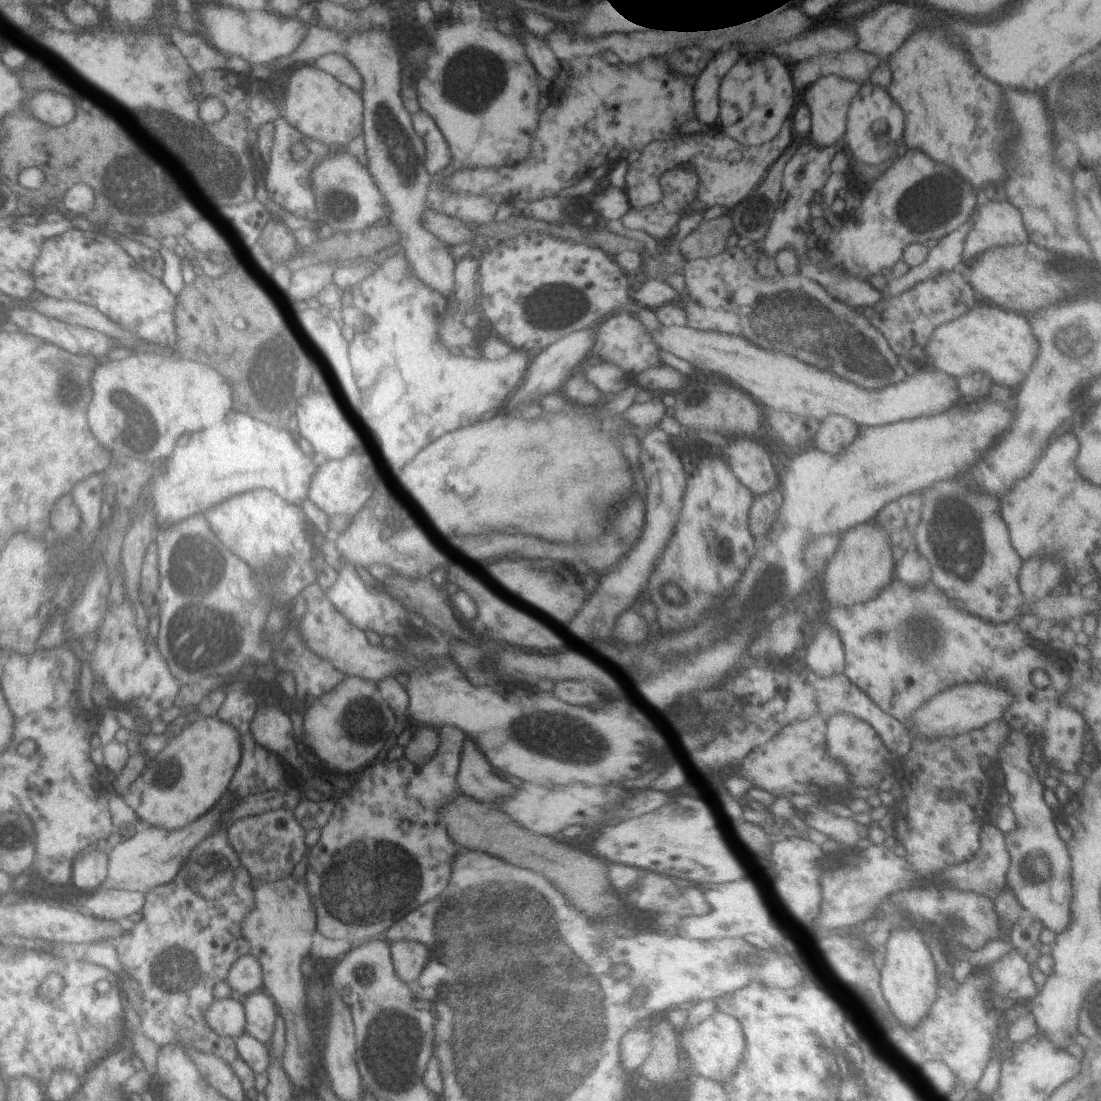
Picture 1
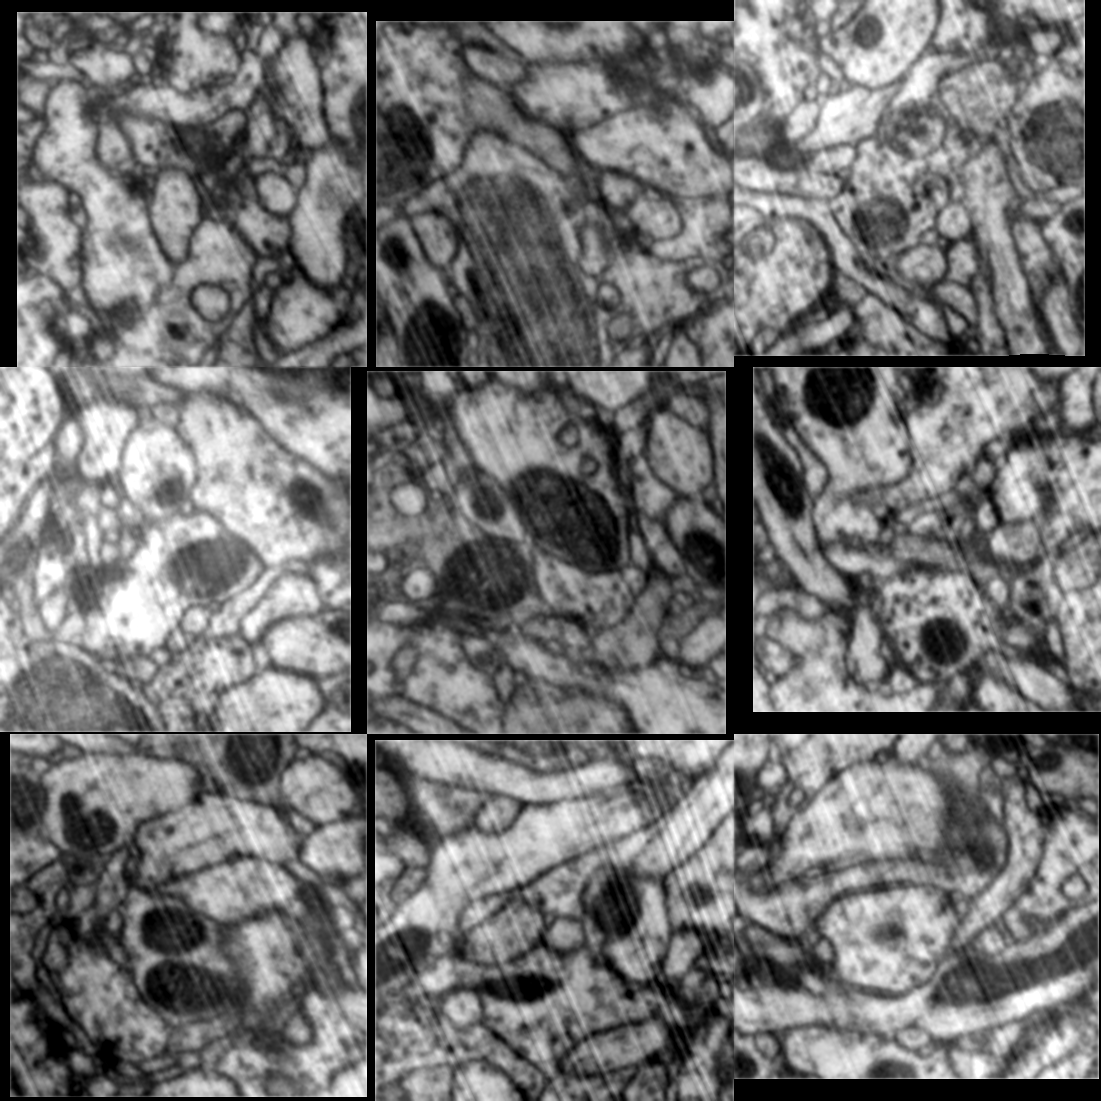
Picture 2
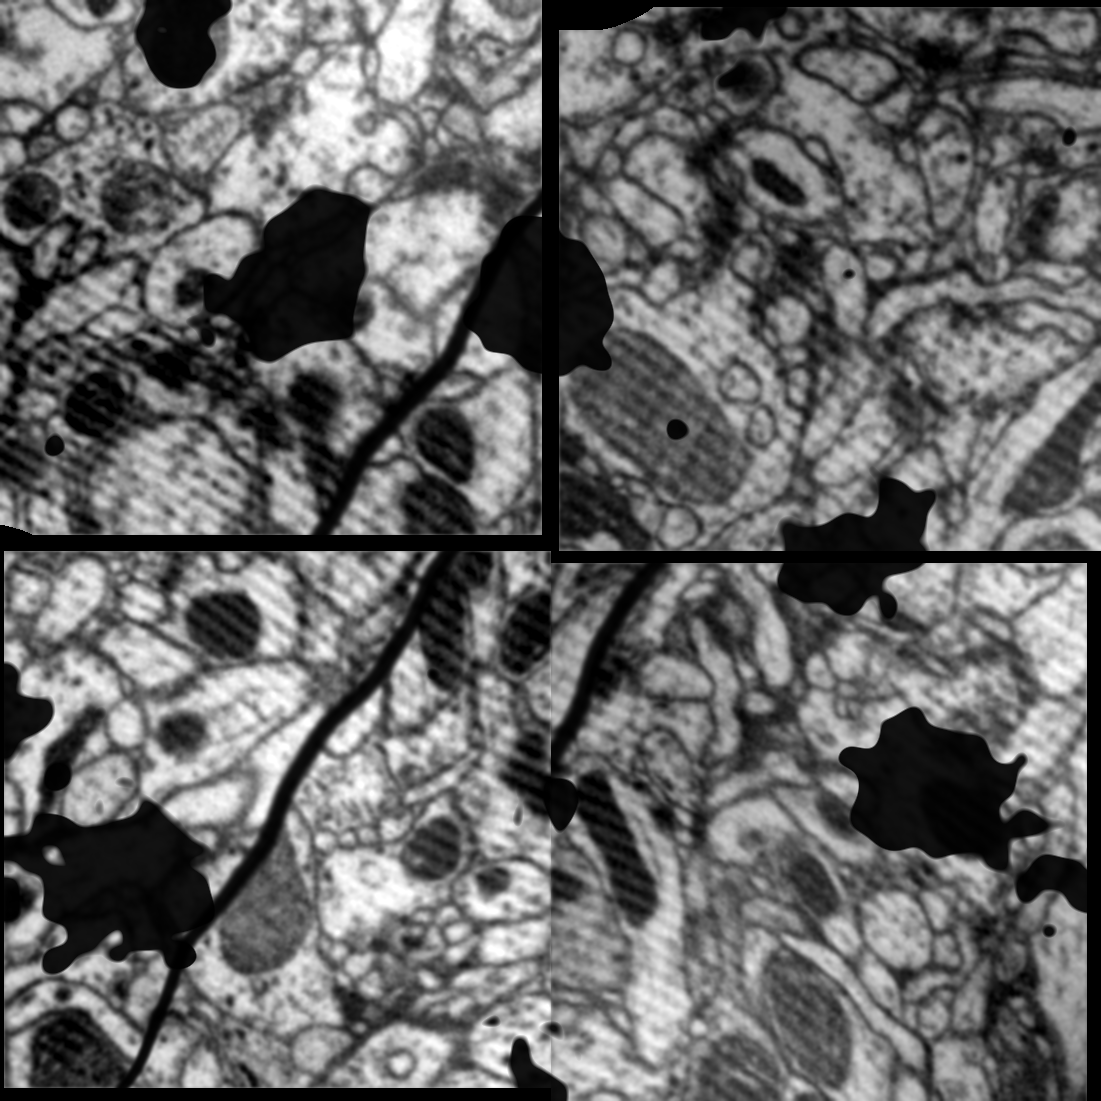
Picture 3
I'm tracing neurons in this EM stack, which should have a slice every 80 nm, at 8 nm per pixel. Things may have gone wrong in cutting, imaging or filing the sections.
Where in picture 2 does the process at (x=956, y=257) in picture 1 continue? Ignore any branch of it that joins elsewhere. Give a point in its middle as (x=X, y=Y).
(x=224, y=623)

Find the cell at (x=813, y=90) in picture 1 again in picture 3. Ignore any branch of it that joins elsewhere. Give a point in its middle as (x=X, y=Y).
(x=504, y=944)

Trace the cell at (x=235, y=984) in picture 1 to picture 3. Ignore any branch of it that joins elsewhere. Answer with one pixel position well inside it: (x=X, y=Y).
(x=72, y=121)

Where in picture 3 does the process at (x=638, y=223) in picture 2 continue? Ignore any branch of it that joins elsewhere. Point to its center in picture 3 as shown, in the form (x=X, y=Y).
(x=791, y=322)

